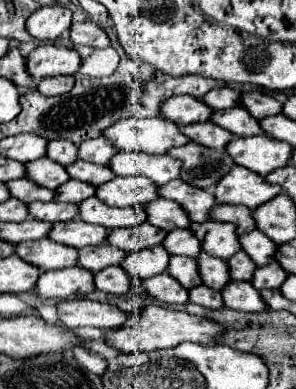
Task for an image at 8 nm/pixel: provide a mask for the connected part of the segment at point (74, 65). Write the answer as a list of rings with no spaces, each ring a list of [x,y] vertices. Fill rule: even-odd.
[[[43,44],[37,46],[27,56],[27,70],[33,78],[47,78],[59,74],[77,74],[81,66],[81,56],[73,48]]]

